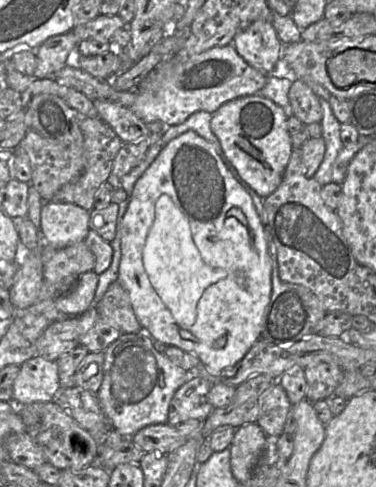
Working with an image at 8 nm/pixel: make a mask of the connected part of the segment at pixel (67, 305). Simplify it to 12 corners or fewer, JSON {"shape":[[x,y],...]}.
{"shape":[[81,275],[55,299],[66,316],[79,316],[95,304],[98,277]]}

